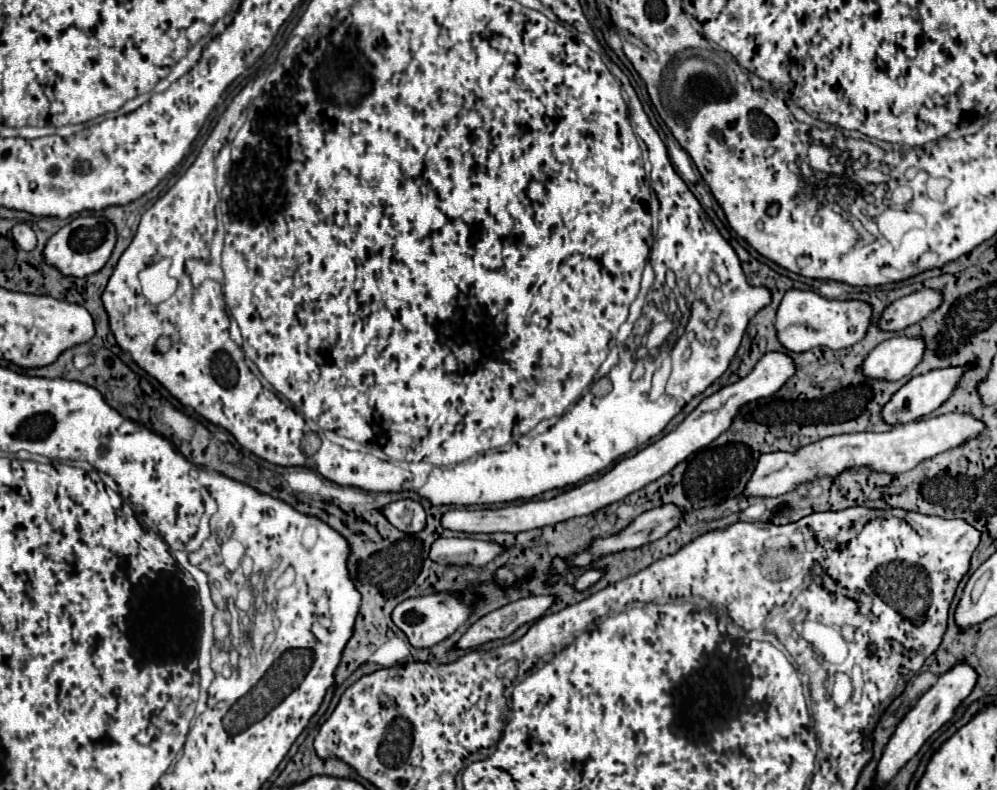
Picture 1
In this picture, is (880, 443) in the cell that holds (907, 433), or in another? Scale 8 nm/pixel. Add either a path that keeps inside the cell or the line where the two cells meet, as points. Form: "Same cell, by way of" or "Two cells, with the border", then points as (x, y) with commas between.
Same cell, by way of (893, 438)

